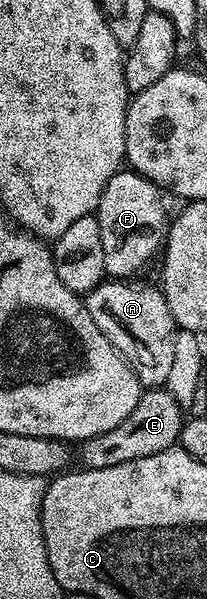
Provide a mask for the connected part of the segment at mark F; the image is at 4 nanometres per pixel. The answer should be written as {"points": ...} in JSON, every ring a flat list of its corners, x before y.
{"points":[[119,171,103,187,95,216,99,235,103,235,103,263,105,272,113,279,129,279,153,256,158,256,167,236,167,216,161,202,162,190,152,185,146,177,132,171]]}

